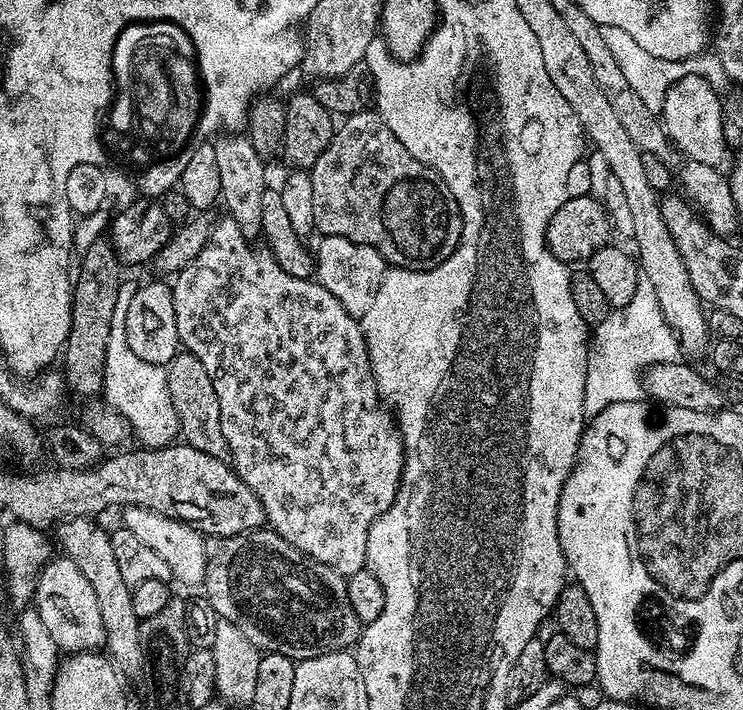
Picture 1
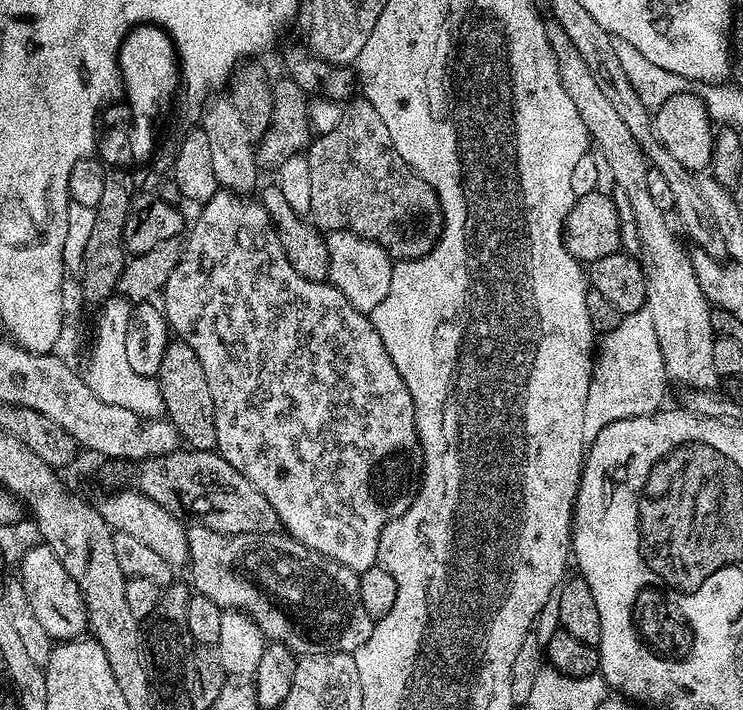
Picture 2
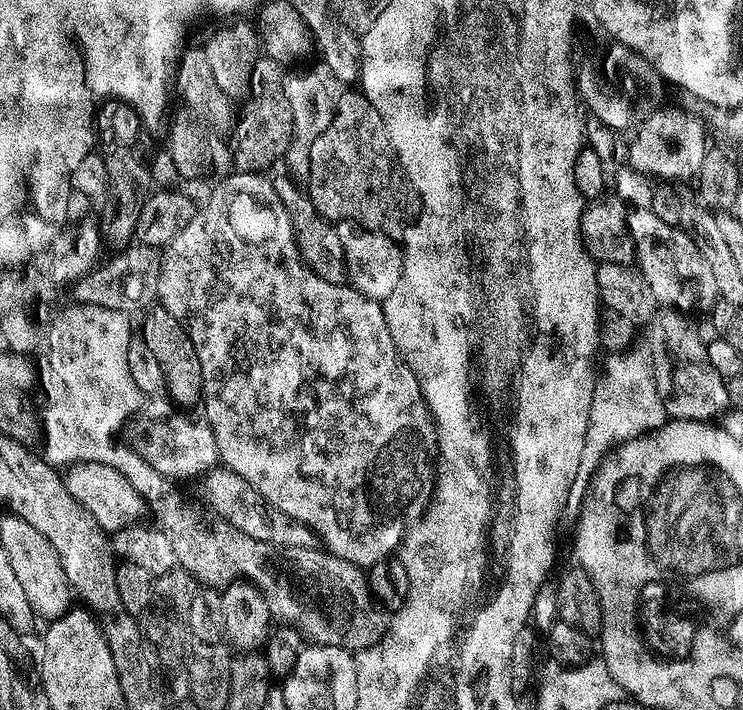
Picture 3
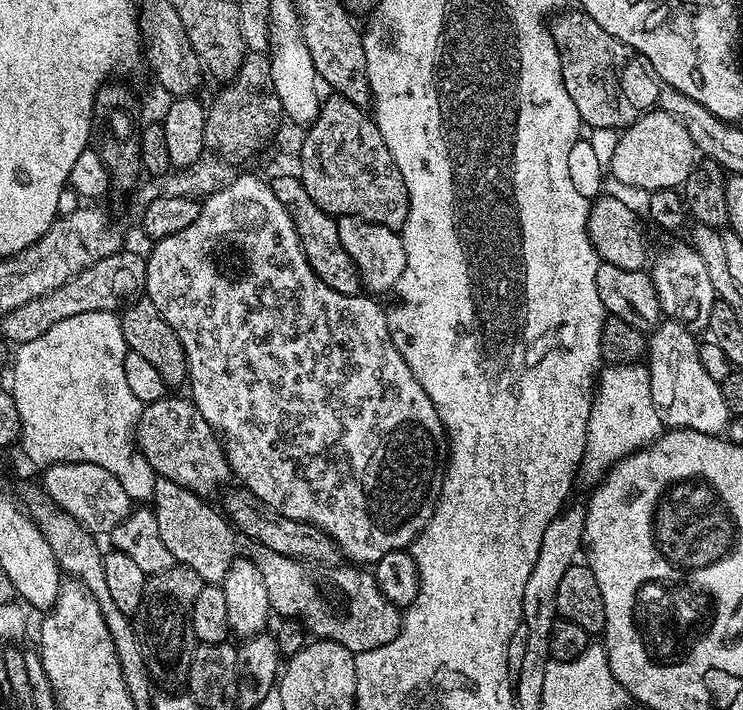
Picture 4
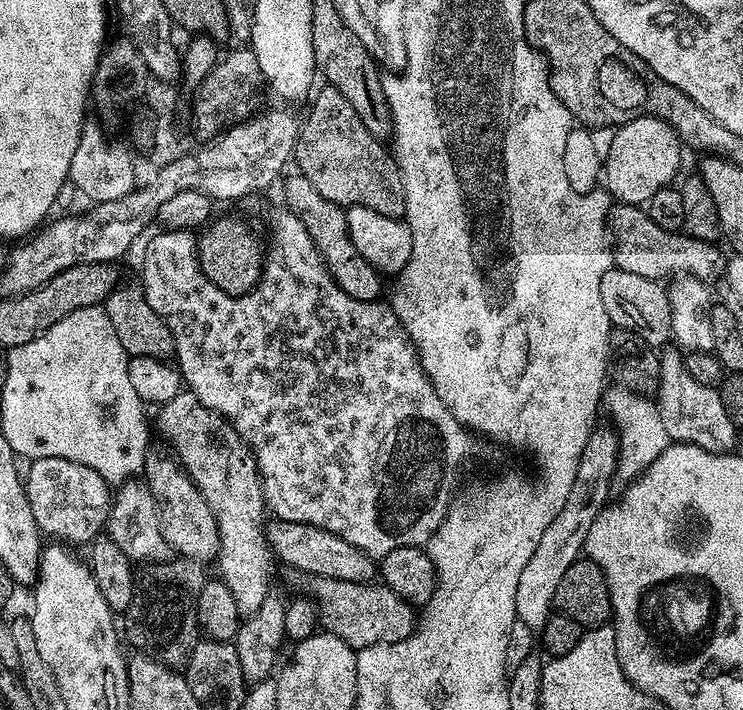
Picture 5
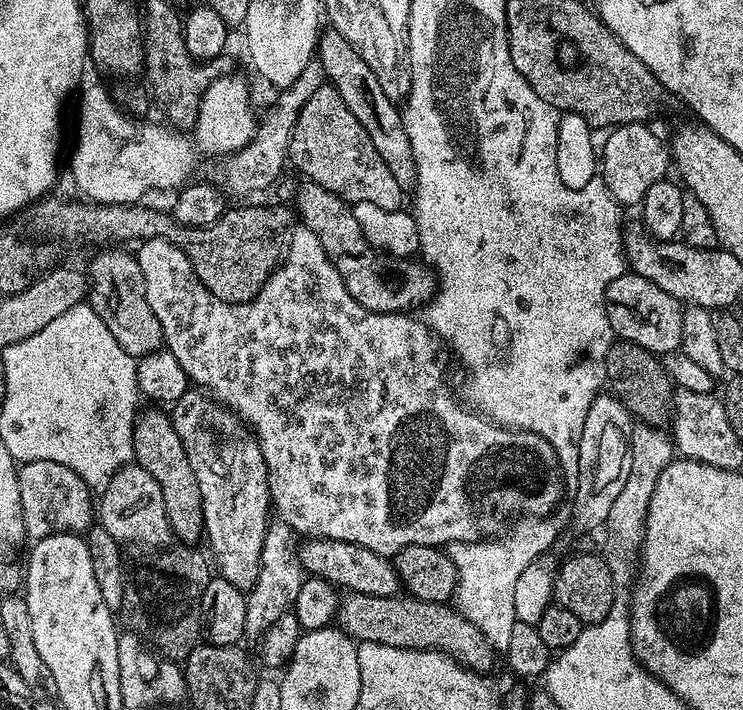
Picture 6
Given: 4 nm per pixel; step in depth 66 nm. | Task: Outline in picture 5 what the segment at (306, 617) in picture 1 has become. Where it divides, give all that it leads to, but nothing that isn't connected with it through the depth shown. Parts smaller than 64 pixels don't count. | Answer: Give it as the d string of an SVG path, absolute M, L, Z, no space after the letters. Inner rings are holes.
M149 451L142 471L148 489L152 491L160 507L162 534L173 553L179 554L183 559L215 561L220 550L218 522L214 522L214 514L210 506L206 506L206 498L202 498L198 486L181 468L180 461L175 455L164 452ZM307 575L301 580L299 591L316 603L316 612L320 615L319 627L342 638L342 642L349 644L353 650L402 642L412 635L418 623L417 613L412 613L415 612L413 605L398 598L398 594L394 594L394 590L387 588L383 582L363 584Z

